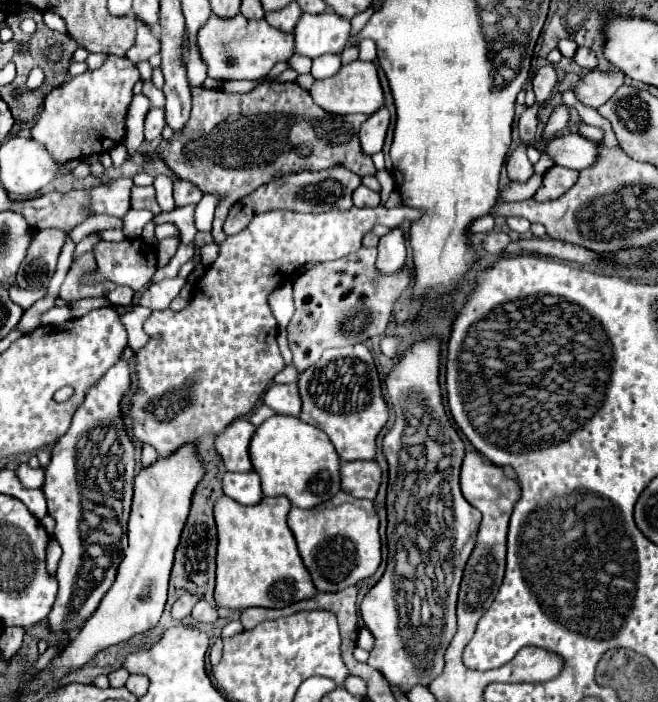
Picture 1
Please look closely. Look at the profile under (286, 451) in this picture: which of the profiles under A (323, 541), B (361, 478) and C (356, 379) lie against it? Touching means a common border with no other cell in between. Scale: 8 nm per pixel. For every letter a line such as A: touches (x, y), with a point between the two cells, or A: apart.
A: touches (317, 504)
B: touches (339, 476)
C: touches (324, 433)

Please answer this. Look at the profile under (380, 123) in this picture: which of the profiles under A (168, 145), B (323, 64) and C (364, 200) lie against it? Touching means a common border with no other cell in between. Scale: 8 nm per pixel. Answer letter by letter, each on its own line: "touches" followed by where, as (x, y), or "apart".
A: touches (359, 139)
B: apart
C: apart

